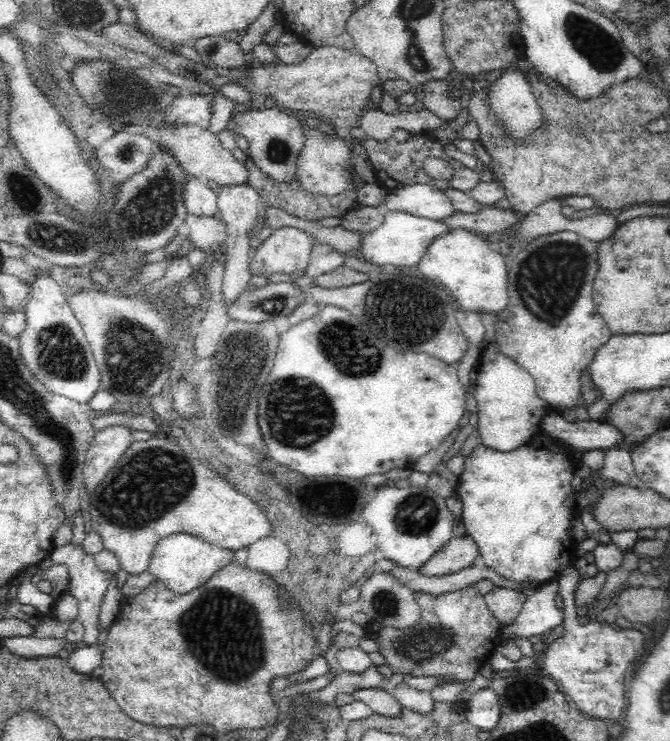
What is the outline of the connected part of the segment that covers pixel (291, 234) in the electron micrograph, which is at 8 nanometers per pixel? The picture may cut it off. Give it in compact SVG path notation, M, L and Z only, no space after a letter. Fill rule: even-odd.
M293 226L276 229L253 250L249 271L252 276L262 274L268 278L274 273L304 271L309 263L313 240Z

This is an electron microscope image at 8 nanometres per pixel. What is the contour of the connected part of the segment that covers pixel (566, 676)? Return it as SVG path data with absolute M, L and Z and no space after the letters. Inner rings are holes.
M579 559L573 560L568 567L563 568L557 578L559 593L563 597L565 622L561 636L546 645L543 667L552 676L560 692L563 692L583 714L593 717L594 720L612 722L622 717L624 704L627 703L624 697L626 672L630 668L630 662L642 652L644 635L636 629L622 629L618 626L612 628L604 623L590 622L584 626L578 623L575 591L580 582L582 564Z

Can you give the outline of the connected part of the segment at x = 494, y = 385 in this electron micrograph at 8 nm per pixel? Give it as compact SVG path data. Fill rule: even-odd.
M494 341L485 343L475 363L477 376L473 394L477 402L477 424L481 443L500 452L524 446L540 430L541 420L553 411L537 393L535 380L513 358L498 350Z

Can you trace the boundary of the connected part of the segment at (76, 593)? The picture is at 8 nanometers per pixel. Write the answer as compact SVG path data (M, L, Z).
M73 536L69 544L60 549L54 549L51 558L55 564L62 564L67 567L68 585L66 593L77 599L80 610L77 618L84 623L84 629L86 629L84 642L91 645L101 641L102 638L98 633L100 604L102 604L102 598L104 598L110 584L115 583L114 576L98 569L94 555L86 553L82 545L76 545L76 542L73 542Z

